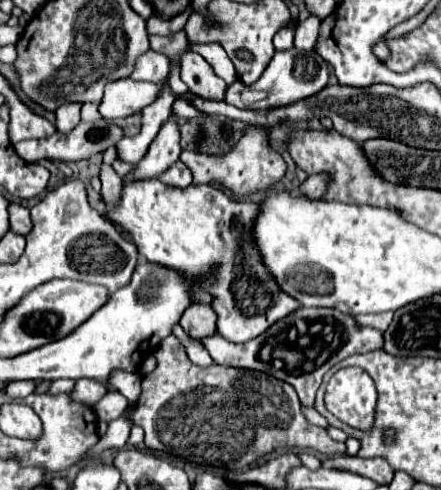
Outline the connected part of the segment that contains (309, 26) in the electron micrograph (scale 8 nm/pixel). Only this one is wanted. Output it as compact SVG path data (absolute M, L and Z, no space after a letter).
M310 17L302 21L294 35L294 47L296 49L314 49L318 33L320 33L320 17Z

